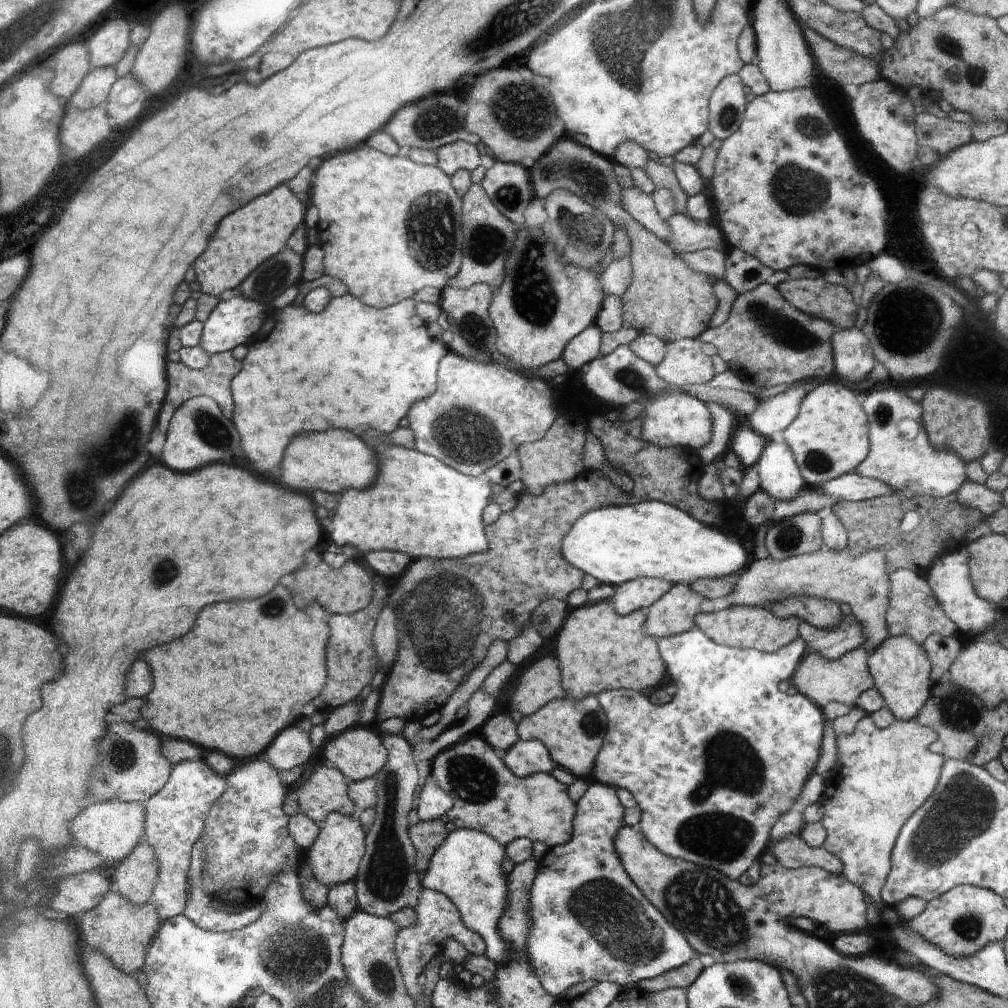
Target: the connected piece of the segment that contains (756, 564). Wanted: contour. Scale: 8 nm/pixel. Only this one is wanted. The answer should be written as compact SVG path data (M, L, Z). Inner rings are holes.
M820 550L808 556L796 556L788 560L756 559L748 568L740 571L733 578L735 590L733 591L732 605L761 606L762 603L775 603L784 596L818 596L826 600L846 602L863 629L865 639L872 642L873 650L880 647L889 637L887 628L886 610L890 606L890 571L886 570L886 556L884 552L868 552L868 556L852 556L846 550ZM870 584L870 588L868 588ZM868 592L868 604L866 604ZM868 608L868 610L866 610Z

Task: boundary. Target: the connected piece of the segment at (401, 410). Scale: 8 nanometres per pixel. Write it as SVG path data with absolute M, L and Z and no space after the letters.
M348 294L342 298L332 297L331 302L332 304L328 303L328 308L320 314L310 314L302 305L295 307L291 304L278 309L274 314L274 328L264 340L247 347L246 356L242 360L244 372L239 372L231 380L231 392L234 394L234 416L231 417L232 420L236 420L236 428L240 428L240 436L244 434L244 454L260 472L270 472L283 462L284 448L288 446L290 436L300 430L346 428L360 434L362 428L364 430L376 428L380 432L392 432L396 430L398 422L406 416L408 408L414 402L434 395L437 382L436 368L446 354L446 348L438 342L438 339L434 340L428 336L426 322L415 311L414 298L403 300L400 304L394 304L392 308L382 308L382 310L370 308Z

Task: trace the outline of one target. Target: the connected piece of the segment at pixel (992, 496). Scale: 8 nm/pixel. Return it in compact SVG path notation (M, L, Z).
M970 479L956 494L962 504L978 509L986 517L991 517L1003 505L1003 496L999 492Z

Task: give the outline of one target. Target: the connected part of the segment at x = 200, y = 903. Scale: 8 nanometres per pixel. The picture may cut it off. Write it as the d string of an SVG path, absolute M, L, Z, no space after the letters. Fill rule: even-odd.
M198 839L192 846L192 868L187 882L187 905L183 914L194 921L200 928L214 932L240 930L252 924L260 915L262 906L247 908L239 913L227 915L213 909L207 902L207 896L201 889L201 873L205 860L205 842Z

